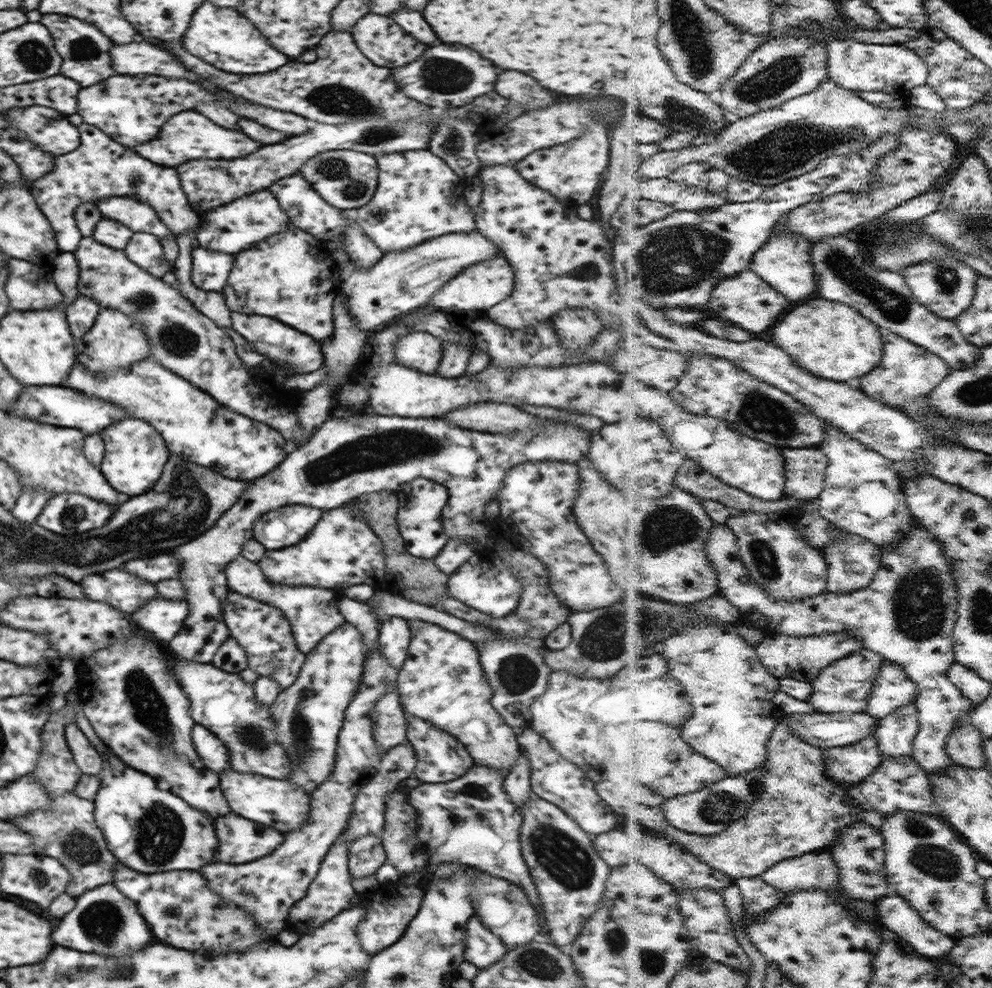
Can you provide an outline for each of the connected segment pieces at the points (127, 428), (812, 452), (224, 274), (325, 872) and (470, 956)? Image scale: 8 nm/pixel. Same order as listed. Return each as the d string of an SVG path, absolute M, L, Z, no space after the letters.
M122 420L122 422L110 424L110 428L102 430L100 436L106 446L102 474L114 490L128 494L123 498L148 492L154 486L154 482L162 476L164 464L168 460L168 448L164 440L158 436L158 432L144 420Z
M818 446L783 448L787 460L786 497L818 500L828 484L829 456Z
M197 247L191 254L191 281L210 294L222 292L230 270L234 268L232 254Z
M342 834L330 845L326 856L322 859L316 878L310 883L306 896L290 909L286 929L300 936L309 933L327 920L333 919L339 912L347 909L352 896L356 895L349 873L349 845L345 843Z
M481 920L466 925L466 950L464 958L474 966L490 966L504 958L508 952L505 944L493 932L490 932Z

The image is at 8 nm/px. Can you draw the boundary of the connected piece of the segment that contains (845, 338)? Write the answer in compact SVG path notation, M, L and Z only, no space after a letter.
M826 298L796 308L774 328L774 342L787 350L804 368L830 380L856 383L869 375L885 358L883 329L856 308Z

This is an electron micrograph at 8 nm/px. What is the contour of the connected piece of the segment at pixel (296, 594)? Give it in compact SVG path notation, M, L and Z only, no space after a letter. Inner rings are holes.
M241 554L226 564L224 574L229 589L282 610L283 616L291 624L297 647L304 654L312 651L326 635L345 623L339 612L339 599L343 596L338 590L314 586L280 586L276 582L269 582L263 575L259 563L252 562Z

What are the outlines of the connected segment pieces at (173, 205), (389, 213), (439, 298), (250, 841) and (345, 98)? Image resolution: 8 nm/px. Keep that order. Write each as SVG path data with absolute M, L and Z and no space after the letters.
M80 124L78 131L81 140L78 148L68 154L56 155L53 169L46 176L31 181L30 188L38 208L55 232L55 242L61 252L73 253L83 239L73 215L75 208L85 202L94 203L111 197L132 196L140 202L147 202L176 237L199 228L202 219L187 201L174 167L142 158L133 148L118 144L90 124Z
M424 149L383 154L375 159L379 166L377 189L369 202L353 210L353 213L355 222L363 228L366 236L373 240L383 254L412 248L421 242L451 232L472 232L476 229L474 210L465 203L463 197L466 181L460 178L442 157Z
M490 257L484 262L477 262L464 268L460 274L450 279L444 287L440 287L430 298L427 304L433 304L439 310L459 311L488 310L501 303L510 296L514 288L514 269L505 257Z
M235 813L218 817L214 826L218 837L214 858L226 864L244 864L268 856L284 840L284 833Z
M332 30L324 35L316 46L318 60L310 64L290 60L288 64L278 68L278 72L274 70L270 74L266 73L266 76L230 76L202 62L200 58L190 55L178 40L162 41L162 46L172 55L176 55L182 65L188 66L188 70L196 72L214 86L224 88L234 96L242 96L250 102L291 112L315 123L338 126L352 120L384 118L389 122L410 124L410 120L416 120L416 117L420 117L420 120L431 117L431 107L408 98L395 83L391 70L374 65L368 60L360 52L350 34L351 32Z

